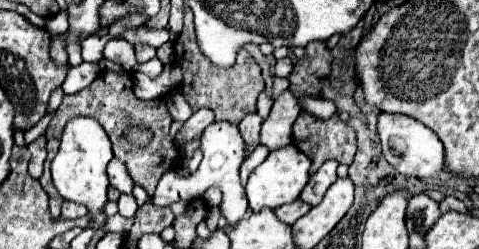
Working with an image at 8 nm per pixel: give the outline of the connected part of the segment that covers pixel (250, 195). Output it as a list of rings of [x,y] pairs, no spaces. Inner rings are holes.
[[[287,145],[283,149],[277,149],[273,153],[269,153],[269,157],[249,175],[249,181],[245,185],[247,199],[249,199],[249,209],[253,213],[259,213],[263,207],[277,209],[285,203],[293,203],[309,181],[309,167],[311,165],[309,165],[307,155],[303,155],[293,145]]]

